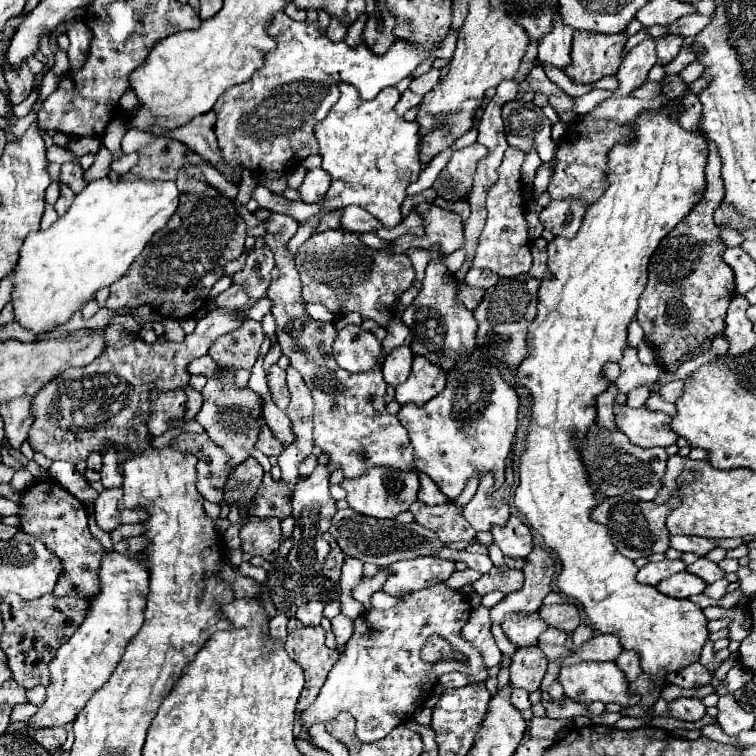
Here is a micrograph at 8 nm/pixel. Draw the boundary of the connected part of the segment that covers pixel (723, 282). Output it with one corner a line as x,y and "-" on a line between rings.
708,142
708,163
706,163
706,189
702,201
692,209
684,221
680,221
658,245
650,259
650,269
648,269
648,285
640,297
640,309
638,309
638,323
644,329
644,339
646,343
658,351
654,353
658,363
666,367
668,373
676,373
680,367
680,361
688,355
692,355
696,349
702,347
702,343
708,339
712,341
718,335
724,335
724,319
728,305
736,293
736,281
734,281
734,271
730,265
724,263
722,253
726,251
726,245
720,237
720,229
712,221
714,209
720,207
720,201
724,199
724,185
720,181
720,155
716,153
716,145

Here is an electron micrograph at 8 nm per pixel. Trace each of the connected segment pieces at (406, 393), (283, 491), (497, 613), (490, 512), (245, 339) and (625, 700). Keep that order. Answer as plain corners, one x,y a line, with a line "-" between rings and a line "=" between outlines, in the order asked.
414,355
412,371
406,383
396,387
396,401
400,405
412,401
416,405
424,405
432,397
436,397
446,385
446,375
438,365
432,365
428,359
=
264,473
264,479
252,499
252,505
250,505
250,513
254,517
276,517
276,519
286,519
290,517
292,513
292,505
290,505
290,499
292,499
292,493
294,489
288,487
284,481
276,483
270,473
=
540,545
532,547
532,553
524,559
524,587
518,593
506,595
496,607
490,609
492,623
502,623
506,613
510,611
526,611
532,613
542,605
542,599
552,593
552,577
554,577
554,559
=
492,473
484,477
478,485
474,499
464,507
464,517
476,531
490,531
492,525
506,525
510,517
510,499
500,499
488,495
488,489
494,485
=
246,319
238,329
218,337
208,355
220,369
252,369
260,357
260,345
266,339
260,321
=
576,663
560,669
560,683
564,695
582,705
594,701
618,703
622,707
632,707
640,703
640,695
630,695
628,679
616,667
616,663

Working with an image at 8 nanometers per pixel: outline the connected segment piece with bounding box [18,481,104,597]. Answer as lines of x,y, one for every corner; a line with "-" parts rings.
38,481
22,493
18,517
22,531
44,543
64,565
53,590
56,597
92,597
98,593
98,569
100,557
104,557
104,547
92,537
88,529
88,513
84,503
72,495
62,495
62,487
54,481

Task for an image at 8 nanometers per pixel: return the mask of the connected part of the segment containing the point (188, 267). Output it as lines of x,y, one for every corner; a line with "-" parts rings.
180,171
176,185
180,189
180,209
172,215
172,221
148,245
144,253
136,257
128,273
110,285
110,297
106,307
114,311
118,307
150,305
164,319
192,317
206,305
212,285
224,275
224,265
238,259
246,241
246,223
234,209
234,203
218,189
210,189
204,183
188,177

